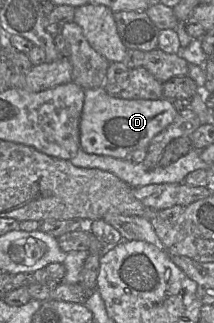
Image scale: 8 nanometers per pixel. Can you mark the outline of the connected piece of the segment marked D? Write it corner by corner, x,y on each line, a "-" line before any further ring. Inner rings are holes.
104,87
86,89
80,119
80,147
88,154
119,159
137,149
147,148
152,138
173,122
178,111
171,100
123,99
109,95

